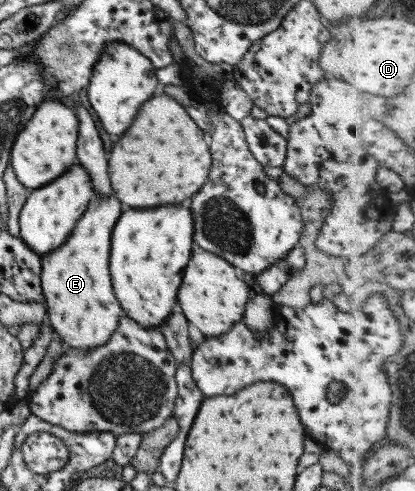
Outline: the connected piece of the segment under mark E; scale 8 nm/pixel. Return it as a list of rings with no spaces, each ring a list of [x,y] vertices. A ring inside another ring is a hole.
[[[93,197],[87,211],[79,217],[75,227],[67,236],[67,239],[53,251],[47,252],[40,257],[40,288],[44,295],[46,307],[46,323],[61,338],[63,347],[77,350],[79,353],[88,352],[94,347],[102,346],[111,333],[115,331],[118,319],[124,314],[117,299],[113,297],[113,289],[109,283],[109,235],[119,217],[119,201],[115,197]]]

